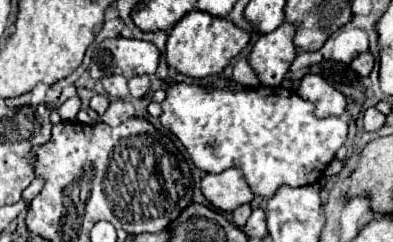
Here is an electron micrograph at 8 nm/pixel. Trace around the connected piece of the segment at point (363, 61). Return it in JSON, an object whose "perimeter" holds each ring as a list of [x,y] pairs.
{"perimeter":[[[370,51],[360,53],[360,55],[350,63],[350,67],[352,67],[358,75],[366,77],[366,75],[372,71],[372,67],[374,67],[374,57],[372,57],[372,53],[370,53]]]}

